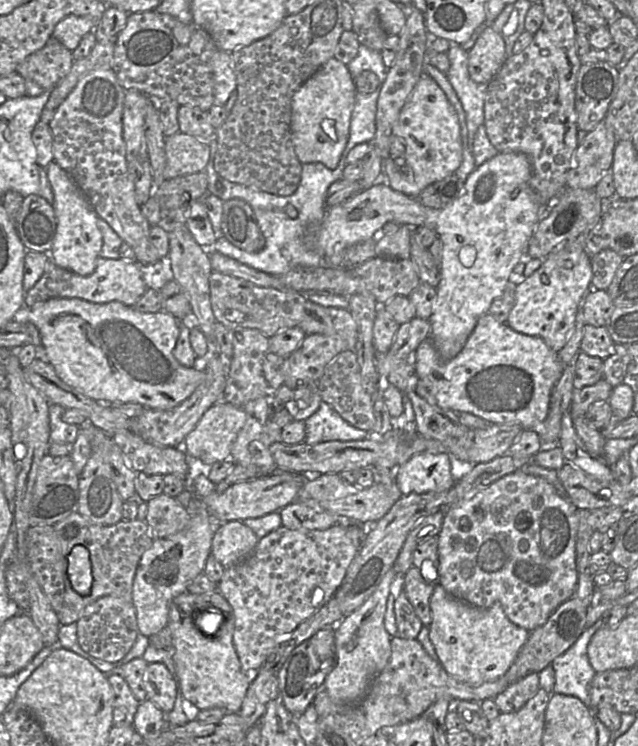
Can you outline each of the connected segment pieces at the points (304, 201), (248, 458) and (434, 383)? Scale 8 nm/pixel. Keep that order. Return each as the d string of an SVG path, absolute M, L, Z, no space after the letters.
M216 138L206 141L209 143L210 156L204 172L207 175L209 194L216 195L223 202L233 198L246 201L252 207L256 223L265 238L264 248L256 253L239 249L222 235L217 237L212 249L254 270L274 276L286 274L296 267L321 266L322 254L315 251L314 227L321 225L326 215L327 191L331 184L342 179L343 170L347 165L346 158L341 158L340 164L334 170L318 162L302 164L300 182L296 191L290 196L278 196L221 177L214 167Z
M270 398L249 401L244 407L246 422L231 448L234 464L254 466L259 476L277 471L270 446L281 441L281 429L270 420Z
M488 313L478 319L456 357L443 360L428 337L413 354L412 366L443 410L469 413L491 424L518 424L523 430L535 430L544 423L552 391L565 367L542 339L518 333Z

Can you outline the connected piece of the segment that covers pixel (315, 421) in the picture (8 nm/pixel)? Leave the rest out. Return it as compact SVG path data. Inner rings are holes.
M321 402L319 408L304 420L304 423L304 443L308 445L329 441L361 440L368 437L367 432L350 425L325 402Z

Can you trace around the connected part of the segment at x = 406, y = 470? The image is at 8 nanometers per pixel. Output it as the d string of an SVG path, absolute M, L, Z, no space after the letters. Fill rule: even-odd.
M445 453L414 455L394 470L394 479L402 495L445 492L455 483L451 458Z

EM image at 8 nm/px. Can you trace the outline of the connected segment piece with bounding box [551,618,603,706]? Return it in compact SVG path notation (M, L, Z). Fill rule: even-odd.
M600 618L586 628L570 648L552 661L555 672L554 693L575 696L590 706L590 684L596 672L589 662L588 646L602 626Z

